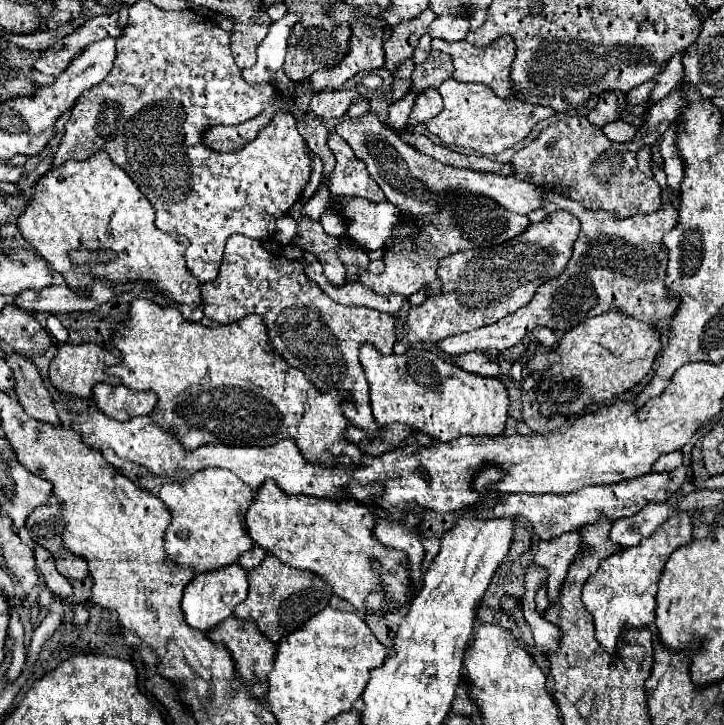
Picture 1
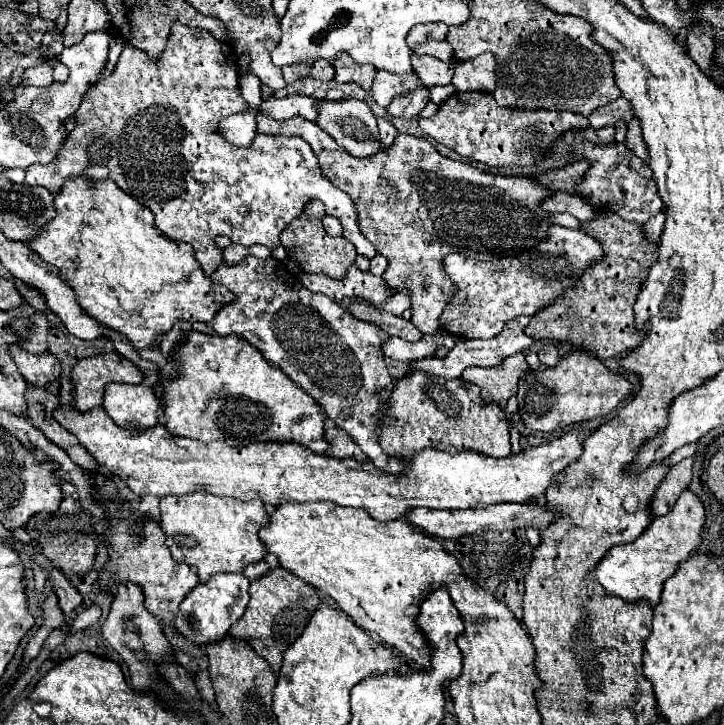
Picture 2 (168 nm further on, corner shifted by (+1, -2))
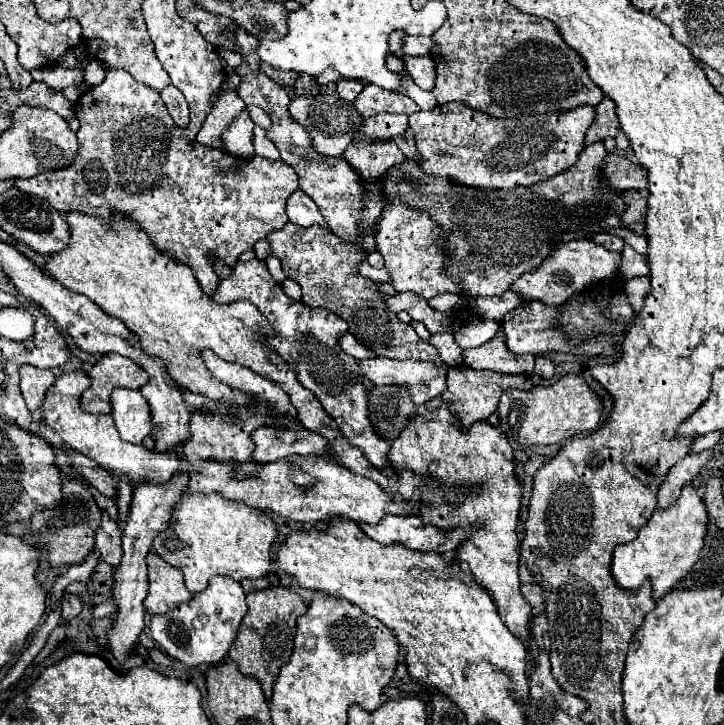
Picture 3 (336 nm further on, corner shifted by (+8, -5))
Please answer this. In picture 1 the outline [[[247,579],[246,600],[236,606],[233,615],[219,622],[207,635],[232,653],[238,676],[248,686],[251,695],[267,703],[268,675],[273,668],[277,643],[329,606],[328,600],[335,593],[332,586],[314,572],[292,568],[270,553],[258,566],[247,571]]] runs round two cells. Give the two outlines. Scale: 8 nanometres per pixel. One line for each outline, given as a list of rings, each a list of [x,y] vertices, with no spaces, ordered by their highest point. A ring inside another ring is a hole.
[[[267,553],[258,566],[247,571],[248,594],[244,602],[238,604],[233,616],[242,620],[252,620],[274,644],[280,642],[329,606],[330,598],[335,594],[332,586],[314,572],[292,568],[281,562],[276,555]]]
[[[230,615],[227,620],[219,622],[217,626],[207,633],[210,640],[222,645],[232,653],[238,676],[248,686],[251,695],[262,703],[267,703],[268,675],[273,668],[273,660],[276,655],[276,646],[267,636],[262,635],[262,631],[252,620],[242,620]]]

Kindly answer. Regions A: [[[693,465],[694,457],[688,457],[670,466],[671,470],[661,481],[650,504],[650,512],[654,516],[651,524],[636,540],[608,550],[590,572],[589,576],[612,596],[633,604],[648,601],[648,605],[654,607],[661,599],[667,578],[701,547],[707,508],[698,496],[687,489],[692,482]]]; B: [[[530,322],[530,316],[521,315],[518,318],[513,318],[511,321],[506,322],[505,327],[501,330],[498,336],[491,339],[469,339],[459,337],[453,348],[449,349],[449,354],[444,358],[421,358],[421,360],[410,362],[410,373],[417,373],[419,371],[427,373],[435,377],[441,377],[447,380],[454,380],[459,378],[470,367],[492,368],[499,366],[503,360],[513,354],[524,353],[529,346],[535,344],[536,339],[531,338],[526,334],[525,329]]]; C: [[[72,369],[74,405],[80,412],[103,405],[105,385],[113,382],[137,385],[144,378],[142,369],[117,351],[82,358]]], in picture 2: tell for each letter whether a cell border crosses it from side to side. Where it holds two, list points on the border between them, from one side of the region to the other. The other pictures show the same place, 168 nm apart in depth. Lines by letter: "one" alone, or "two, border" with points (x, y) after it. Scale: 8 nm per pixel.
A: two, border (686, 488), (678, 496), (676, 502), (667, 513), (654, 517)
B: one
C: one

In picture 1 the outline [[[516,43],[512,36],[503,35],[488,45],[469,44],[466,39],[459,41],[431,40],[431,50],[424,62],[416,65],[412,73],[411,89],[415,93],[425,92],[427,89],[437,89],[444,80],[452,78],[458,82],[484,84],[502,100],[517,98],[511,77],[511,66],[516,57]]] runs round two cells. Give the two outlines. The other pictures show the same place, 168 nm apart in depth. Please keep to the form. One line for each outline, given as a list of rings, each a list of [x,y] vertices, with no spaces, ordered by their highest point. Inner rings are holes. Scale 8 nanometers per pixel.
[[[509,35],[500,36],[499,39],[493,40],[493,43],[488,43],[488,45],[469,44],[466,39],[450,42],[439,38],[431,40],[431,49],[447,52],[452,57],[455,68],[452,79],[458,82],[484,84],[502,100],[517,98],[511,77],[511,66],[516,57],[515,48],[516,43]]]
[[[431,49],[426,60],[416,65],[411,89],[417,94],[427,89],[437,89],[444,80],[452,78],[454,69],[452,57],[447,52]]]

